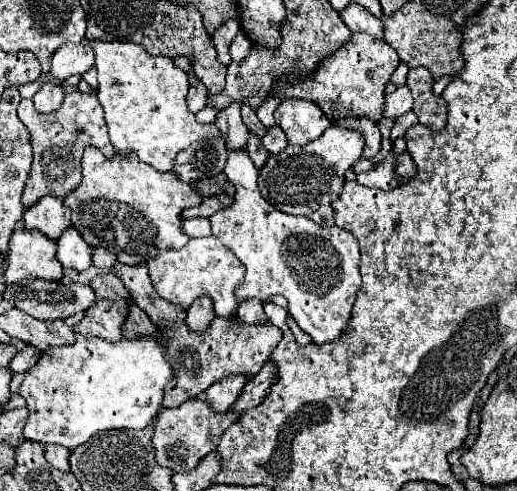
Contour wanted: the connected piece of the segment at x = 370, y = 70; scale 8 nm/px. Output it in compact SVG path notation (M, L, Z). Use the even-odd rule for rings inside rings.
M354 33L346 45L334 51L334 55L324 57L320 61L320 67L304 81L296 85L286 81L276 83L270 97L266 97L266 101L256 109L256 115L266 127L272 127L274 111L278 109L282 99L300 97L318 103L330 121L338 121L342 117L368 117L372 121L378 121L382 119L384 85L388 83L398 63L400 63L398 53L386 41L378 41L368 33Z

